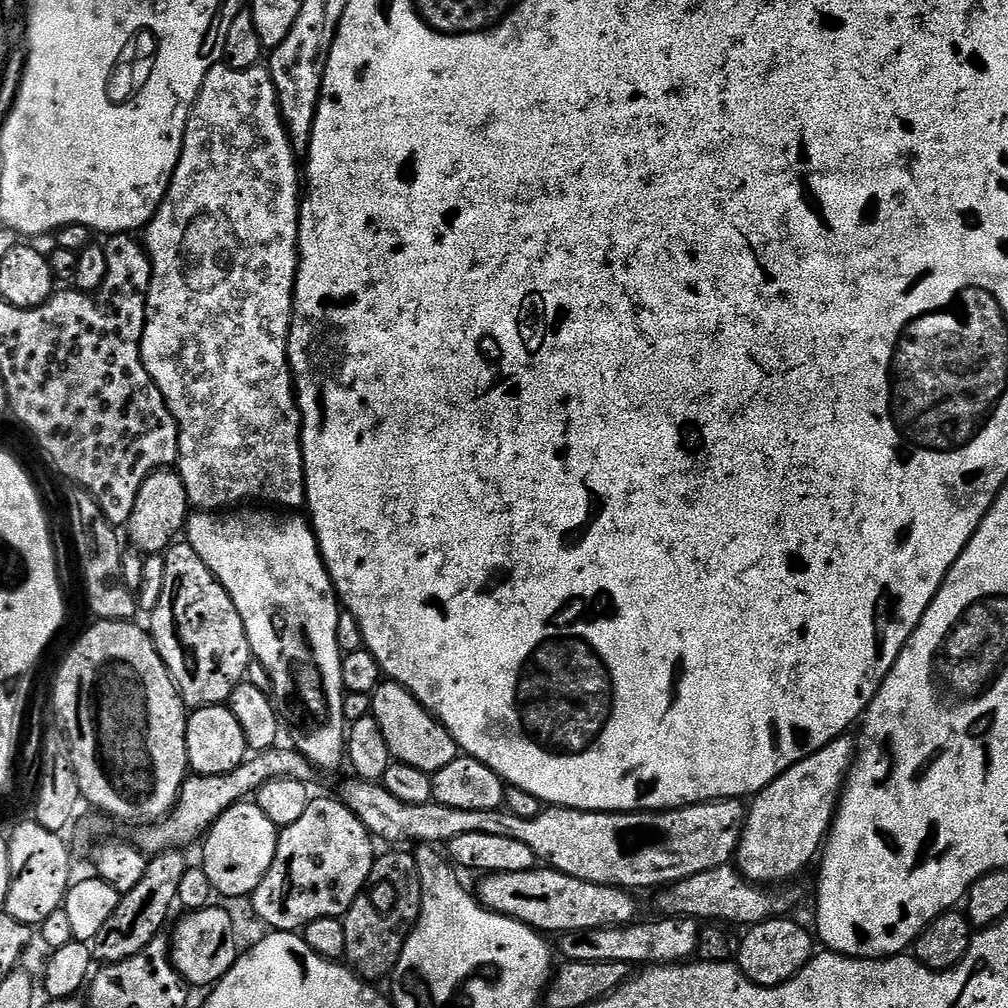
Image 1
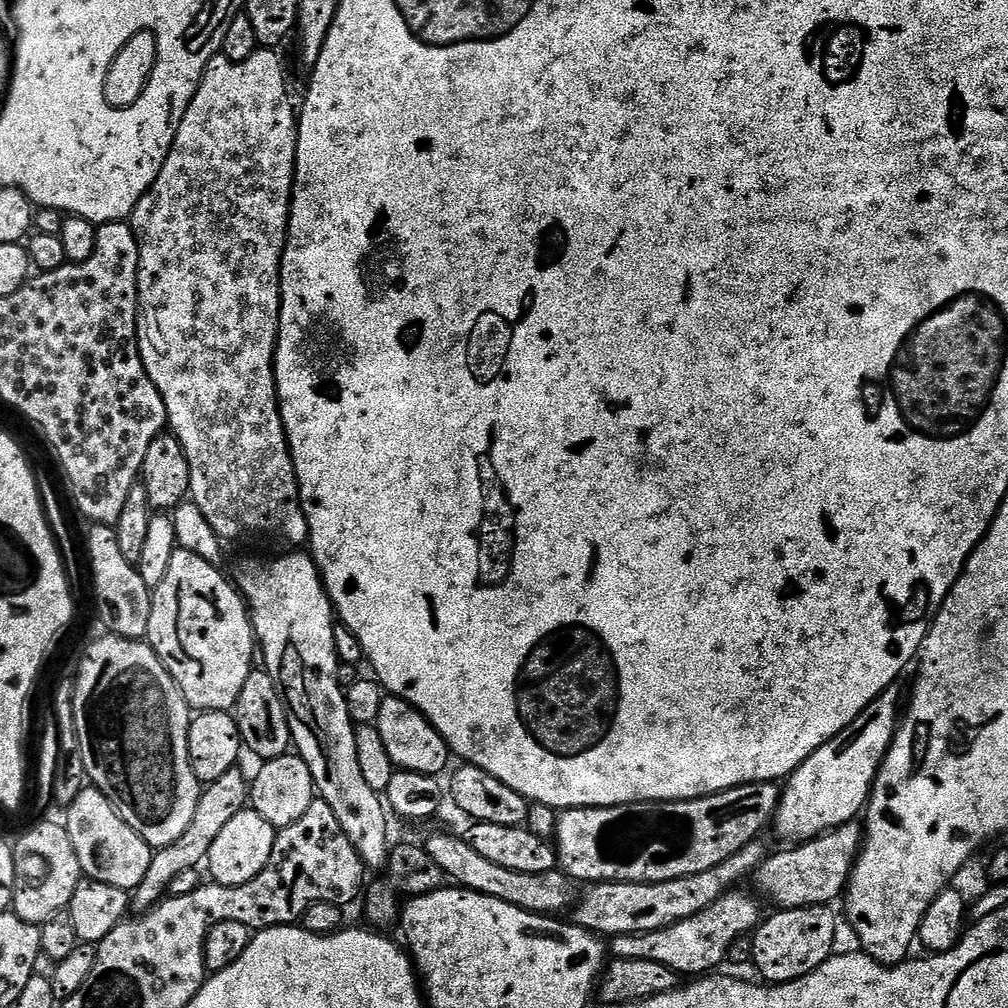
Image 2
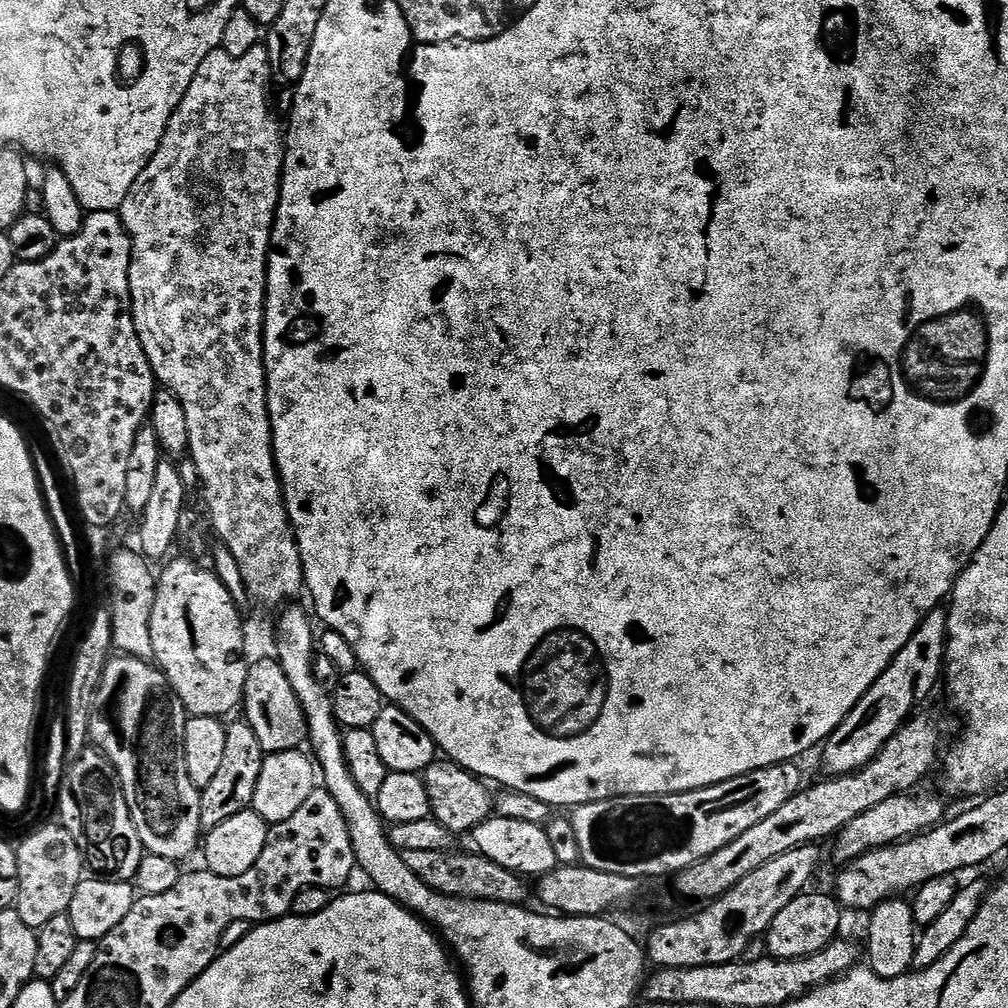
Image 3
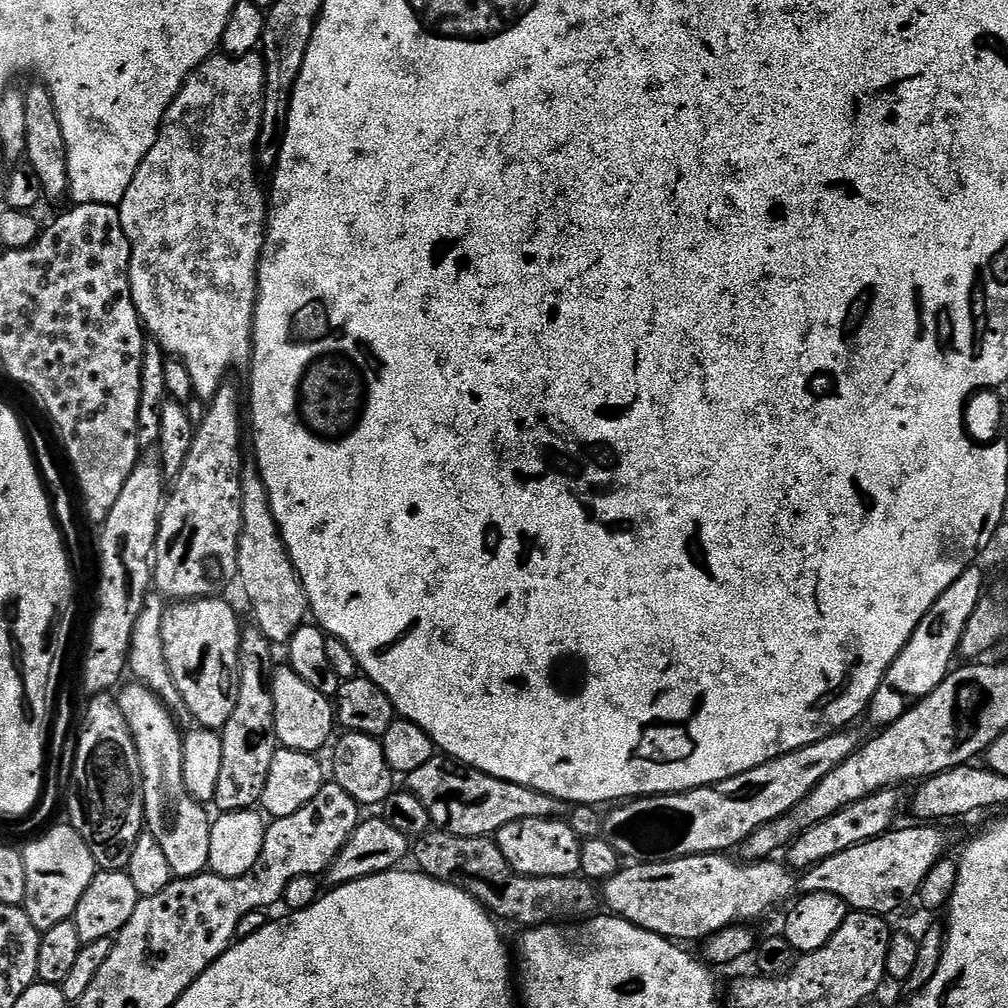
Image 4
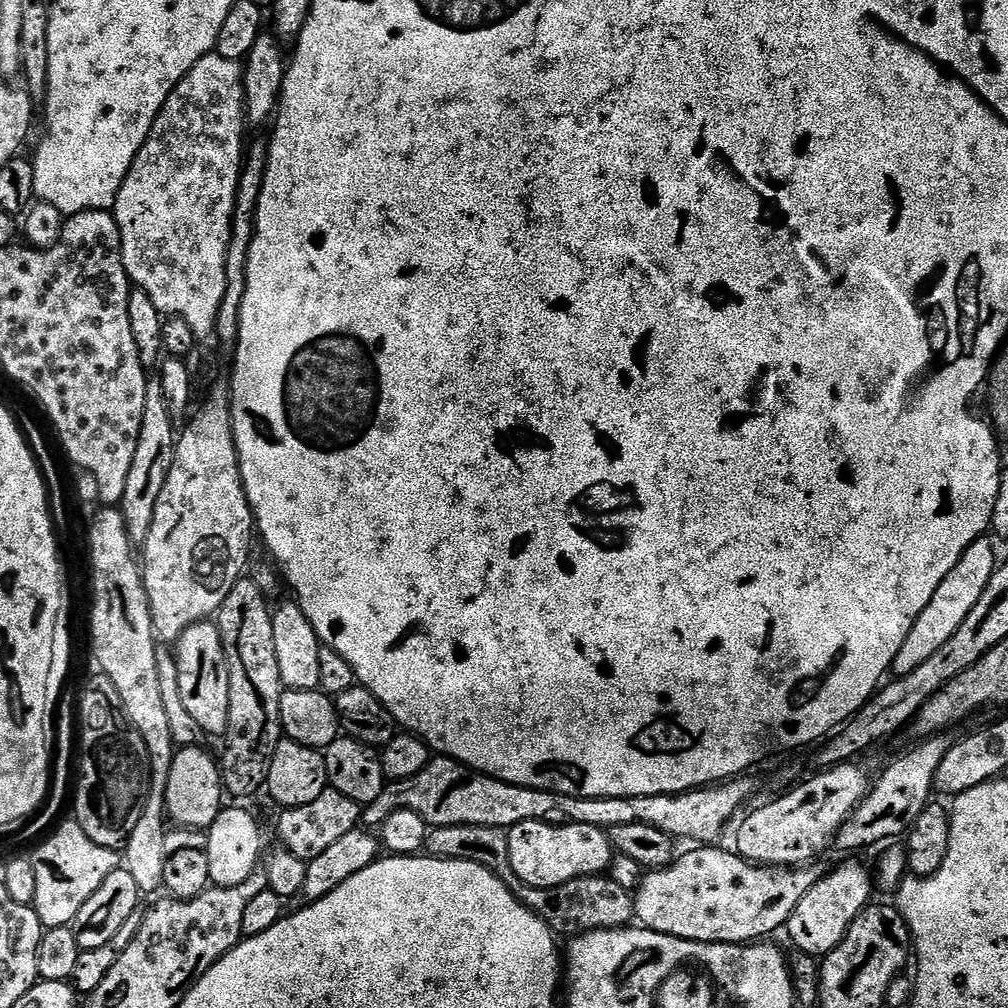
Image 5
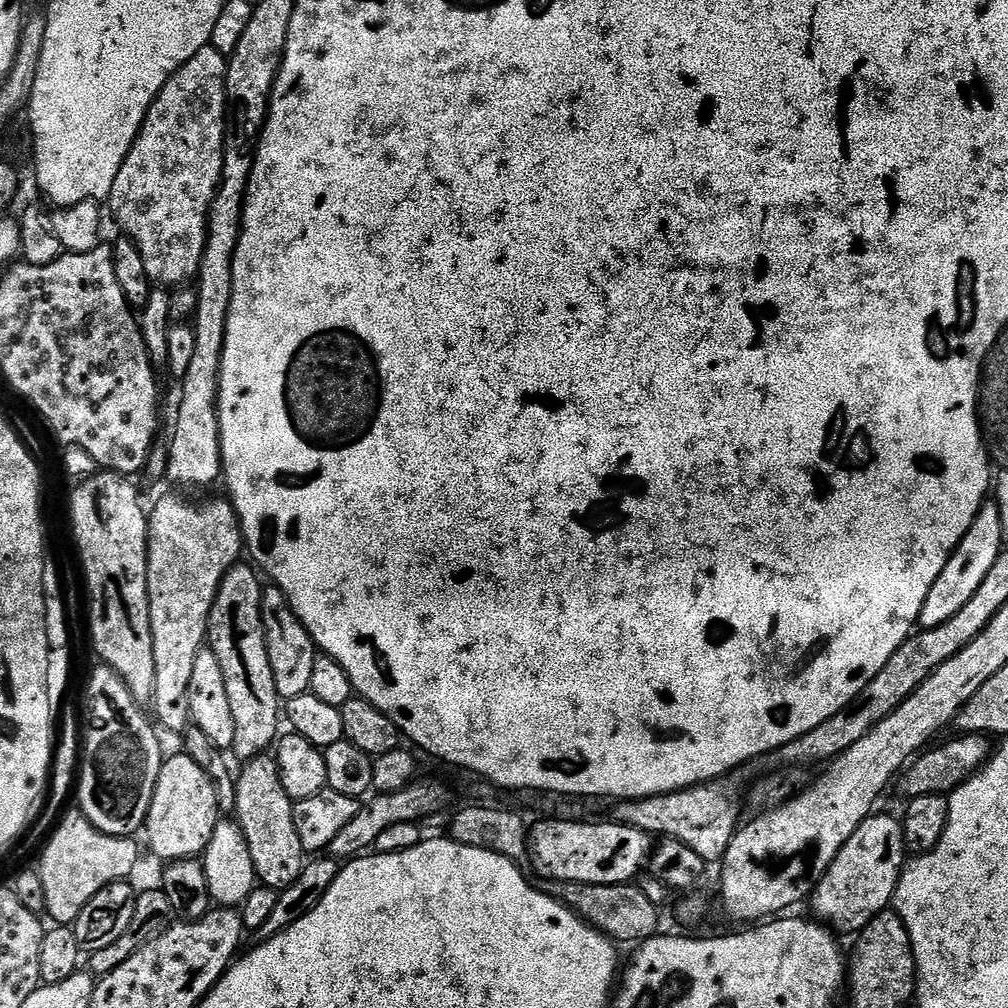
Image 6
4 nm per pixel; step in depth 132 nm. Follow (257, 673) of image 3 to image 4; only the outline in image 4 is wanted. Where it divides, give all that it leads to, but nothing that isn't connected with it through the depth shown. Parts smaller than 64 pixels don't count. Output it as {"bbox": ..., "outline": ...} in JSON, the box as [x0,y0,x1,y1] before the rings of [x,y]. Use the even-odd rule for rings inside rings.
{"bbox":[268,666,336,754],"outline":[[[289,666],[271,669],[268,689],[274,704],[274,731],[279,747],[313,754],[319,753],[319,748],[329,747],[333,739],[332,728],[336,724],[334,704],[329,697],[314,690],[313,686],[300,678]]]}

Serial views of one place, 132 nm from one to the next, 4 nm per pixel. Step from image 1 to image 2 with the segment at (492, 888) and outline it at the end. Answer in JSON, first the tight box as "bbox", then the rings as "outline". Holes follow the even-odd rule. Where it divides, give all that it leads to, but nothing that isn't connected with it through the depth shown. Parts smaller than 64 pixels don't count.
{"bbox":[574,838,770,938],"outline":[[[760,838],[751,840],[746,846],[742,846],[742,850],[738,850],[738,854],[730,854],[726,862],[718,862],[714,870],[702,870],[702,874],[690,874],[686,878],[653,884],[627,884],[617,880],[589,883],[585,887],[588,889],[579,893],[574,905],[574,923],[588,932],[611,938],[662,930],[674,922],[694,918],[698,910],[706,910],[706,906],[718,902],[718,898],[733,891],[739,885],[736,884],[739,880],[744,880],[747,876],[749,879],[755,873],[756,867],[770,854],[770,848],[762,841]]]}

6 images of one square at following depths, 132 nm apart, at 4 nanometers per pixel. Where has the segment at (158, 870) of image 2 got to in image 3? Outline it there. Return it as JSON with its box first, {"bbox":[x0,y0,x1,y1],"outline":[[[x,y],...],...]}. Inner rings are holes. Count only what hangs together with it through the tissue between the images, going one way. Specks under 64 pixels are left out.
{"bbox":[200,722,266,833],"outline":[[[247,722],[227,725],[225,756],[222,758],[222,767],[218,774],[200,793],[202,806],[201,829],[205,833],[214,830],[214,826],[222,826],[222,822],[234,818],[234,814],[249,811],[254,798],[254,789],[258,787],[258,774],[262,774],[262,762],[266,753],[262,750],[262,742],[258,742],[258,734],[254,732]]]}

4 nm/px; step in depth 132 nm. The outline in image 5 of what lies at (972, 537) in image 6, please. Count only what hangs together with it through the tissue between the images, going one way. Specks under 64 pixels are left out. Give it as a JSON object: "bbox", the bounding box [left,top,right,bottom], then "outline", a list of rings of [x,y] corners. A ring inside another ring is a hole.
{"bbox":[891,538,997,677],"outline":[[[988,538],[976,540],[965,550],[962,558],[958,558],[954,570],[950,570],[946,578],[942,578],[942,586],[934,590],[934,598],[926,602],[926,610],[918,614],[906,642],[902,642],[902,650],[898,650],[891,667],[897,677],[910,674],[915,668],[922,666],[926,658],[934,658],[934,653],[942,650],[942,646],[946,646],[946,642],[950,642],[950,638],[958,634],[958,626],[962,626],[962,622],[966,622],[966,614],[970,614],[970,610],[978,606],[978,598],[982,598],[982,590],[986,590],[997,567],[996,552]]]}

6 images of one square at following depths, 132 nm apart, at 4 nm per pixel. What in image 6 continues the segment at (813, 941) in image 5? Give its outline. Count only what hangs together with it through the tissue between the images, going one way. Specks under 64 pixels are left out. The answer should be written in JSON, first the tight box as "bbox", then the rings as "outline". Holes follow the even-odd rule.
{"bbox":[810,814,905,934],"outline":[[[879,814],[867,816],[862,822],[862,826],[858,826],[858,830],[854,830],[854,834],[850,834],[846,846],[842,846],[842,850],[838,850],[834,862],[828,867],[821,880],[816,883],[816,888],[810,897],[810,905],[812,904],[813,910],[816,911],[815,919],[837,933],[859,934],[878,913],[885,911],[893,903],[905,863],[903,823],[897,817],[895,820],[892,816],[879,816]]]}

